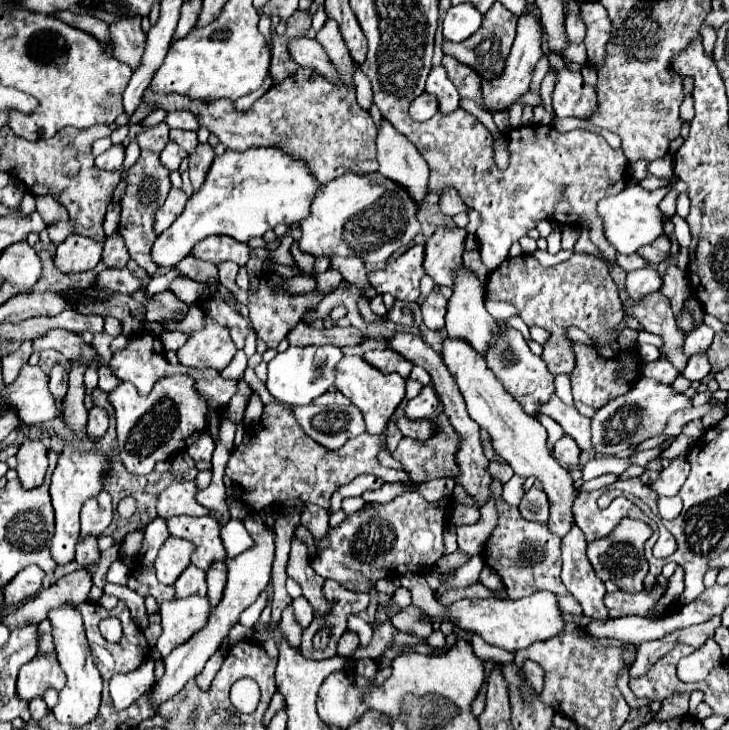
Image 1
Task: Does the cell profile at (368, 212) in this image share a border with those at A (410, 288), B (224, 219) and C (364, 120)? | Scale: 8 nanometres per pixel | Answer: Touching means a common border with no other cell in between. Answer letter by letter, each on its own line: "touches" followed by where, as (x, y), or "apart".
A: touches (379, 266)
B: touches (310, 205)
C: touches (350, 172)

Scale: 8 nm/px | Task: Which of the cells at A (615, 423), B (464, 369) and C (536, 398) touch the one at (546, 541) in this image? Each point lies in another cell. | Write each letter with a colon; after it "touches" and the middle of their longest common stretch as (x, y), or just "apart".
A: apart
B: touches (552, 532)
C: apart

